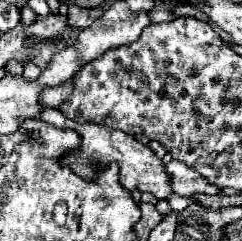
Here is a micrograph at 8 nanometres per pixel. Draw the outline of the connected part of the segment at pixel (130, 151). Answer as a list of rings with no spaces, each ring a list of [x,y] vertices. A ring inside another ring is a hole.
[[[44,107],[40,119],[46,121],[46,123],[52,123],[54,127],[64,127],[64,129],[70,127],[70,129],[80,133],[82,145],[78,147],[78,151],[74,151],[74,155],[66,155],[60,161],[62,165],[66,165],[72,171],[76,171],[76,175],[82,175],[82,177],[90,179],[90,177],[96,175],[96,171],[94,171],[96,163],[108,165],[108,163],[116,161],[120,165],[120,183],[128,191],[138,189],[140,193],[152,193],[156,199],[164,199],[164,201],[168,201],[168,197],[172,195],[170,175],[166,175],[164,161],[158,159],[150,147],[144,147],[142,143],[138,143],[132,135],[124,135],[122,131],[116,131],[116,129],[110,129],[110,127],[102,127],[102,125],[94,125],[94,123],[78,125],[78,123],[66,119],[58,109],[52,109],[52,107]]]

